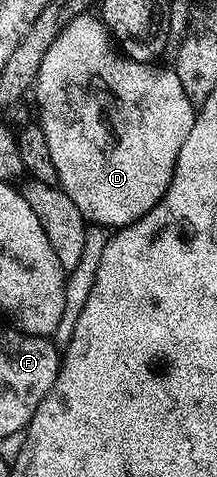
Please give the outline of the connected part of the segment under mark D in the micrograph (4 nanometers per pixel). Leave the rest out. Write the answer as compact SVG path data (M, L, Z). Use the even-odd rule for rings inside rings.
M91 16L75 17L57 35L57 39L53 39L53 47L49 47L49 51L45 51L45 59L41 59L41 71L35 80L33 94L39 100L37 121L45 131L49 155L53 155L53 167L57 167L61 188L88 222L99 227L122 227L144 217L165 195L173 179L177 155L181 155L181 147L185 143L183 133L189 135L187 125L195 125L197 109L194 105L187 109L191 100L183 101L186 95L179 97L179 125L175 125L175 129L167 129L163 137L159 137L159 133L151 133L151 129L147 129L147 133L143 133L143 129L135 133L132 125L123 125L118 118L121 104L115 98L116 90L99 76L99 65L107 61L103 53L107 53L107 41L112 36L109 33L103 37L107 26L98 16Z

